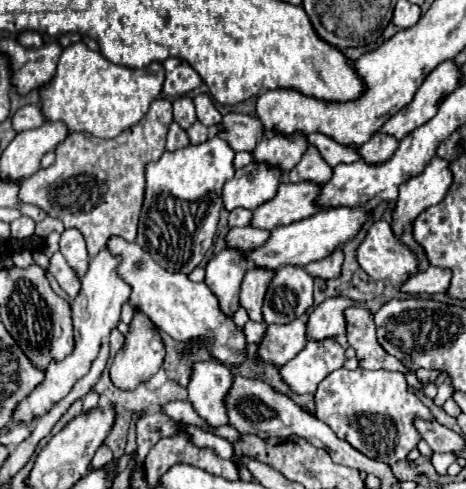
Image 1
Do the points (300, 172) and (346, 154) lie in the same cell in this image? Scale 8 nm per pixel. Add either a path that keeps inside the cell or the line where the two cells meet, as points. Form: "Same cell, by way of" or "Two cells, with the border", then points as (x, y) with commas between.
Two cells, with the border (309, 144), (316, 147), (322, 159), (333, 168)

